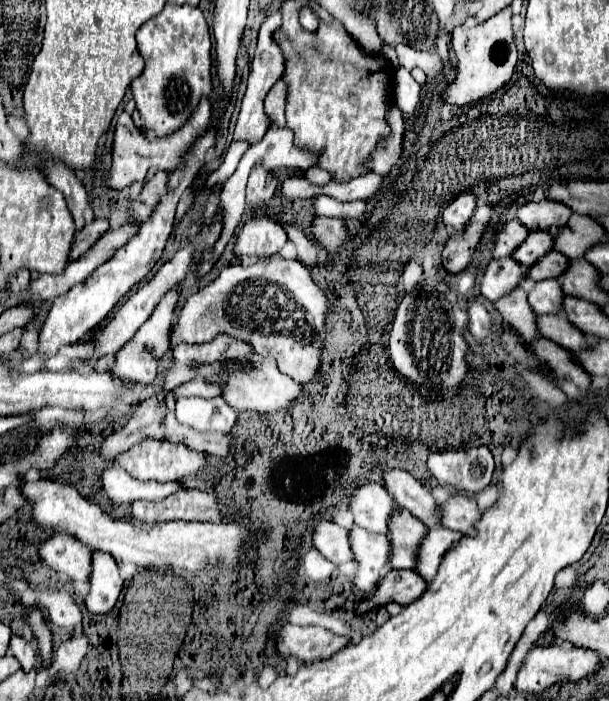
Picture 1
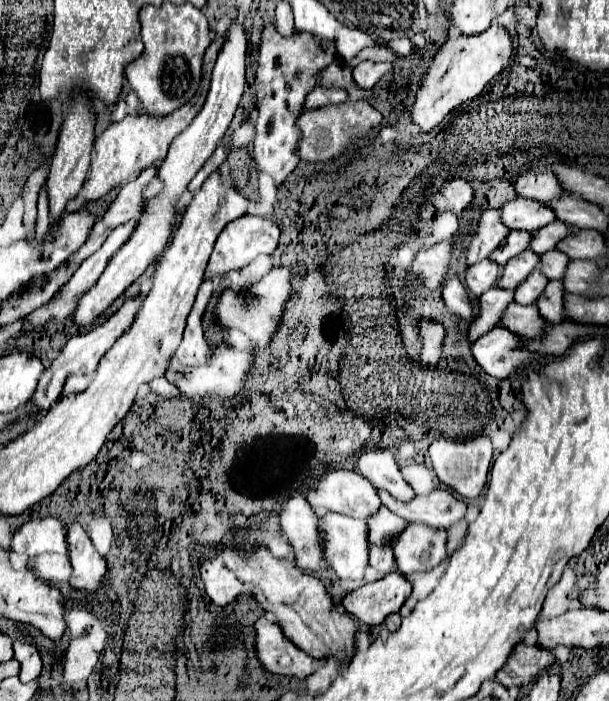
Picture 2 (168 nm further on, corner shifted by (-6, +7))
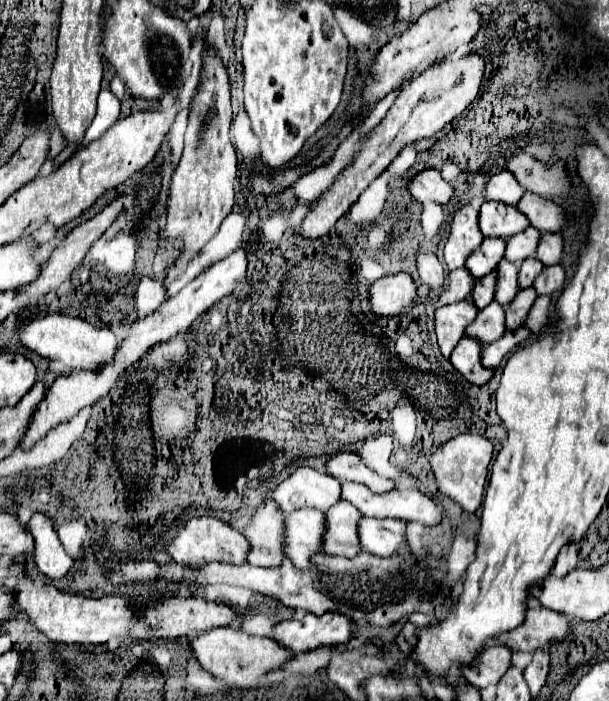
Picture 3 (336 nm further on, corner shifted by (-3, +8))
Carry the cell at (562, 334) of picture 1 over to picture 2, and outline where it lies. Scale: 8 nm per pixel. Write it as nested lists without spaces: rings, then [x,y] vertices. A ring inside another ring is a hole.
[[[511,303],[507,307],[501,325],[511,333],[521,335],[523,339],[539,339],[545,335],[549,327],[545,319],[539,315],[539,309],[535,305],[519,305],[519,303]]]

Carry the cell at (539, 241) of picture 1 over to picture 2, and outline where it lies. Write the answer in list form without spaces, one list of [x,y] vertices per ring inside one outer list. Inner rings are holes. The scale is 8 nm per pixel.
[[[511,231],[507,239],[491,253],[491,259],[495,259],[499,265],[507,265],[515,255],[527,251],[531,245],[531,233],[527,231]]]

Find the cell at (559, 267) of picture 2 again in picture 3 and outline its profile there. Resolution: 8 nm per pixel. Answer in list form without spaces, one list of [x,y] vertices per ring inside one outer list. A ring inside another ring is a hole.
[[[528,258],[528,260],[524,260],[524,262],[520,264],[520,268],[518,268],[518,282],[520,282],[520,290],[524,290],[524,288],[532,286],[534,278],[538,276],[538,272],[540,272],[542,268],[544,268],[544,266],[542,266],[536,258]]]

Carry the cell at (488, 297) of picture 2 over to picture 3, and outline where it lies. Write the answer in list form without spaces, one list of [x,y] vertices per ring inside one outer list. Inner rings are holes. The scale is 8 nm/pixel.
[[[470,300],[448,304],[434,312],[434,330],[438,338],[438,350],[444,358],[450,356],[460,338],[464,338],[464,330],[468,322],[476,318],[478,310]]]

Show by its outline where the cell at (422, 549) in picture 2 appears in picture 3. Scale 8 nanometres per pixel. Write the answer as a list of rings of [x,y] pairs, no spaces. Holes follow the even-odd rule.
[[[360,518],[360,544],[376,556],[392,556],[404,540],[404,522],[392,518]]]

